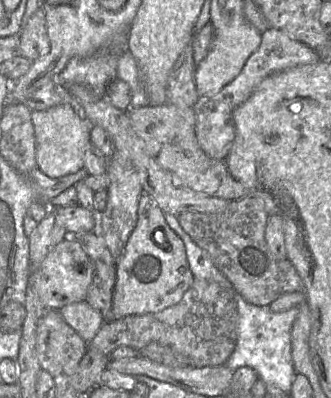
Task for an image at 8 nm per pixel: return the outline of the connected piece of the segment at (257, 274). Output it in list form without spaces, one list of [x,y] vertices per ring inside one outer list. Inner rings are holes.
[[[248,195],[230,201],[220,212],[184,212],[178,219],[184,231],[209,254],[216,268],[225,275],[245,301],[257,306],[269,306],[281,295],[303,292],[304,288],[290,260],[277,260],[271,254],[265,239],[268,217],[263,200]]]

